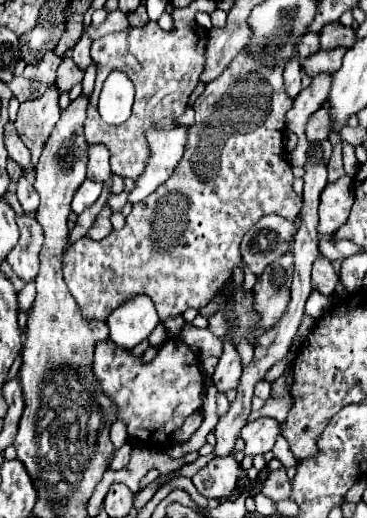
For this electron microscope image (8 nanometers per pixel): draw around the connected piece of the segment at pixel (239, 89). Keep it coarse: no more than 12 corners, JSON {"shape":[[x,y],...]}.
{"shape":[[242,51],[172,177],[64,253],[82,317],[200,309],[296,221],[282,69]]}

